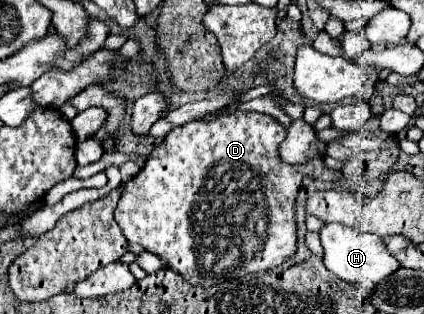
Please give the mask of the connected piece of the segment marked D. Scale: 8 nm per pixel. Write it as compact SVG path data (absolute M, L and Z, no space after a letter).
M238 110L220 114L218 120L196 120L176 126L164 142L154 148L140 174L124 184L124 194L114 212L122 234L128 242L160 256L168 268L182 274L192 286L216 286L230 278L280 266L296 252L294 206L304 176L322 182L344 178L342 172L330 170L322 158L304 164L284 162L278 154L278 146L284 138L286 128L272 116L260 112Z

